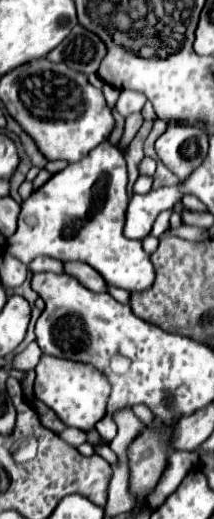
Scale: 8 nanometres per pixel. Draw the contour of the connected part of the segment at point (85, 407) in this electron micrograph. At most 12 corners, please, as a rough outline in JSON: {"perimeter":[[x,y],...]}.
{"perimeter":[[51,355],[35,367],[35,397],[67,425],[105,417],[109,379]]}

